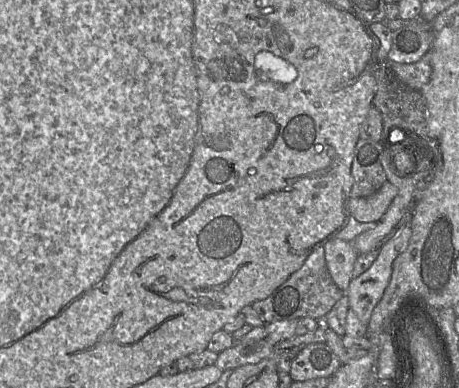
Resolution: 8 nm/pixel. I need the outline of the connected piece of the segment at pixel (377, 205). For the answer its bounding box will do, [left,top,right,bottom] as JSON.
[349,181,397,222]

